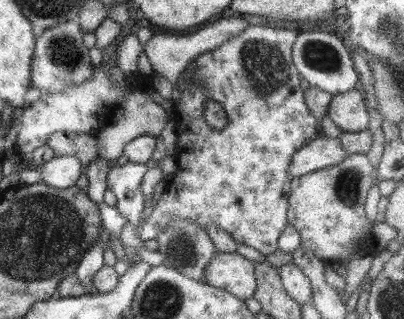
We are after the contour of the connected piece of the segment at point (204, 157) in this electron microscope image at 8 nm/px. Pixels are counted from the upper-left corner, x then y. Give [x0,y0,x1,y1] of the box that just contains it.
[135,25,316,255]

